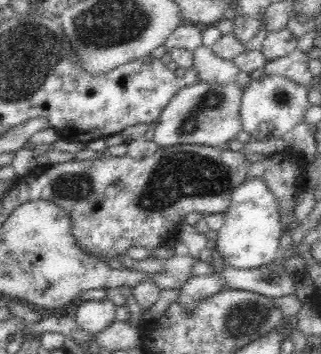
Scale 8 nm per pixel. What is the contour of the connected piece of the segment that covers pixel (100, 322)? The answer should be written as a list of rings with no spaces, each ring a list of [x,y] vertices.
[[[89,300],[81,302],[76,315],[76,322],[81,329],[95,335],[115,321],[116,307],[108,300]]]

